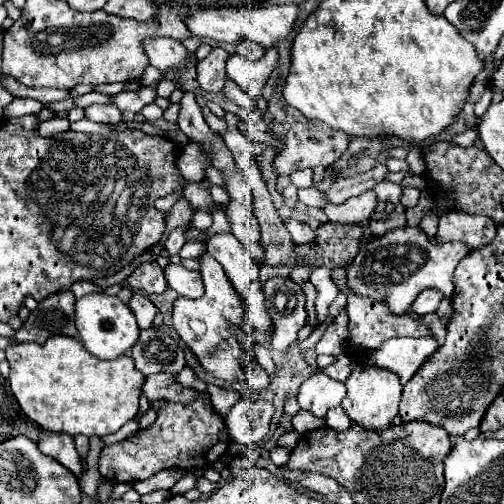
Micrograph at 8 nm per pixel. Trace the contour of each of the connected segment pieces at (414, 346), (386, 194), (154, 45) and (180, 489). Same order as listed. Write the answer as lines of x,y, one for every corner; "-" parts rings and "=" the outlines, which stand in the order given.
400,337
400,339
388,339
388,343
382,343
380,349
364,353
362,361
398,373
400,383
406,385
420,369
420,365
426,359
430,359
430,355
436,349
438,345
434,337
420,337
420,339
=
380,181
374,185
374,193
378,195
378,201
398,205
402,195
402,187
400,184
390,183
390,181
=
164,37
148,39
144,49
148,49
150,65
154,65
156,69
164,69
164,71
172,69
182,73
190,61
186,47
174,39
164,39
=
186,474
174,485
174,487
171,488
171,495
183,495
188,490
195,488
197,480
198,478
193,474

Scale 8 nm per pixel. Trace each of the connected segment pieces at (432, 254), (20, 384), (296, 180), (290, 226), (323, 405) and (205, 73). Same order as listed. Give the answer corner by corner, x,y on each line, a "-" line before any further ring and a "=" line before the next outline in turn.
396,227
360,249
348,267
348,287
352,287
352,291
358,295
384,299
384,303
388,303
396,315
402,315
428,287
440,289
446,297
452,297
454,269
458,261
468,255
468,251
468,245
460,241
434,243
424,235
420,227
=
54,335
44,345
36,343
12,343
6,347
6,359
10,363
10,389
20,403
26,417
50,431
64,431
68,435
110,435
116,433
124,423
136,417
138,397
142,393
144,375
136,371
130,355
120,355
112,361
100,361
90,355
84,345
74,337
=
304,169
304,171
296,171
296,173
292,173
290,175
290,179
292,179
292,183
296,185
296,187
310,187
312,185
312,169
=
292,217
284,219
282,223
284,223
284,227
288,229
288,233
292,235
292,241
294,241
294,243
312,243
314,231
312,231
312,227
310,227
308,223
298,221
298,219
292,219
=
314,373
308,377
300,391
298,391
298,403
304,411
310,411
316,417
324,417
328,409
338,407
346,395
344,383
324,375
324,373
=
214,47
212,53
198,61
196,65
196,73
198,73
198,83
204,91
210,91
210,93
216,93
224,87
224,81
226,81
226,59
228,59
228,53
220,47

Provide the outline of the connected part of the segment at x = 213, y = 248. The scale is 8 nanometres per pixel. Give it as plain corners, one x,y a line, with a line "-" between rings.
232,233
210,235
210,239
206,241
206,251
212,257
218,259
218,263
224,267
228,279
232,281
234,289
246,299
246,311
248,311
256,331
260,331
264,335
270,335
270,319
268,319
268,313
264,311
264,291
262,291
262,285
260,285
260,279
258,279
258,265
254,261
254,257
244,249
244,245

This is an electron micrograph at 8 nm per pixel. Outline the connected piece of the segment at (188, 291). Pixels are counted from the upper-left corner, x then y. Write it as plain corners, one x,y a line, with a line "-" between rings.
170,263
164,269
164,279
166,279
166,285
182,297
196,299
196,297
204,295
204,287
202,287
202,279
200,279
198,271
188,271
182,265
172,265

